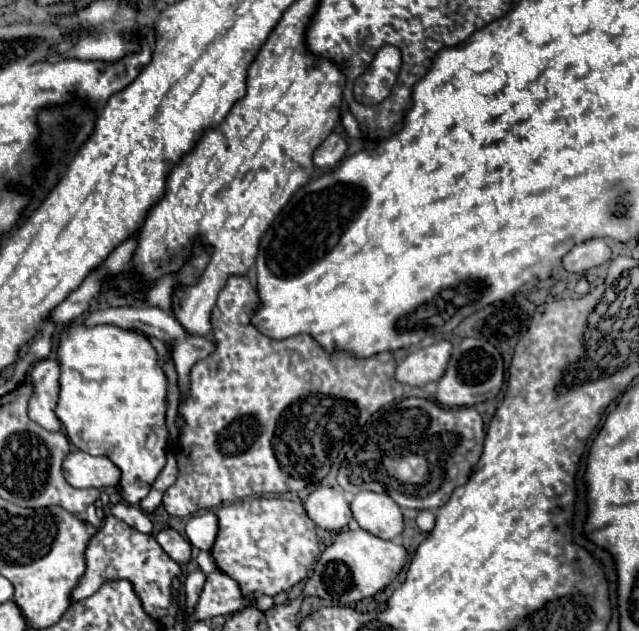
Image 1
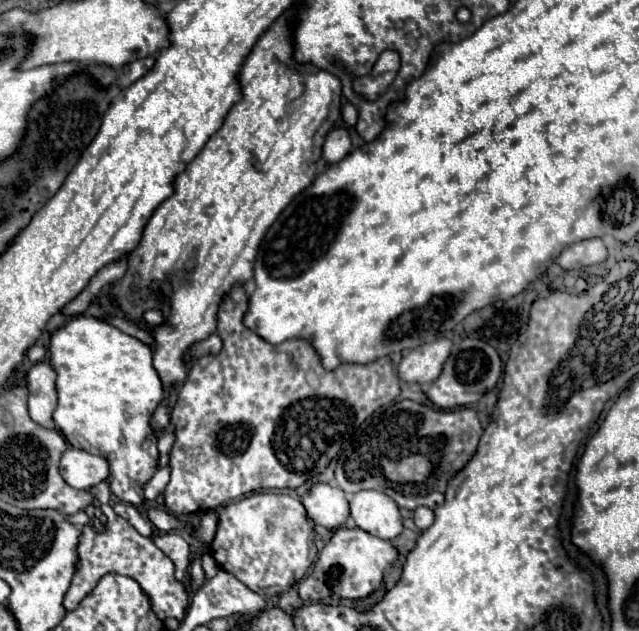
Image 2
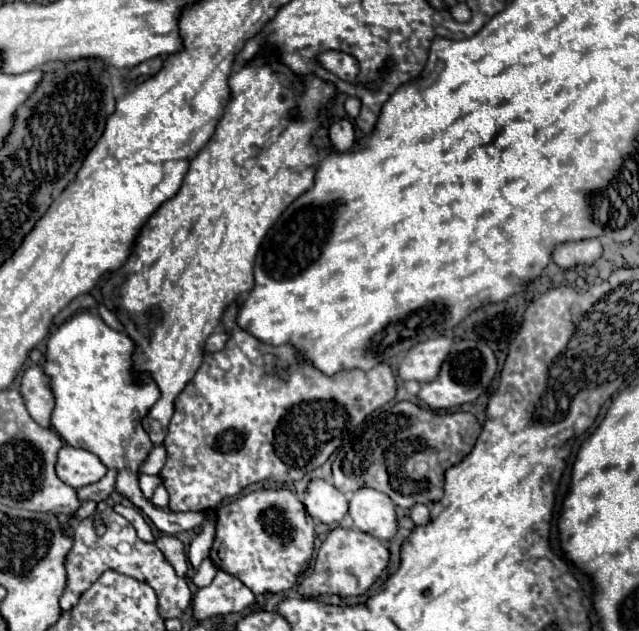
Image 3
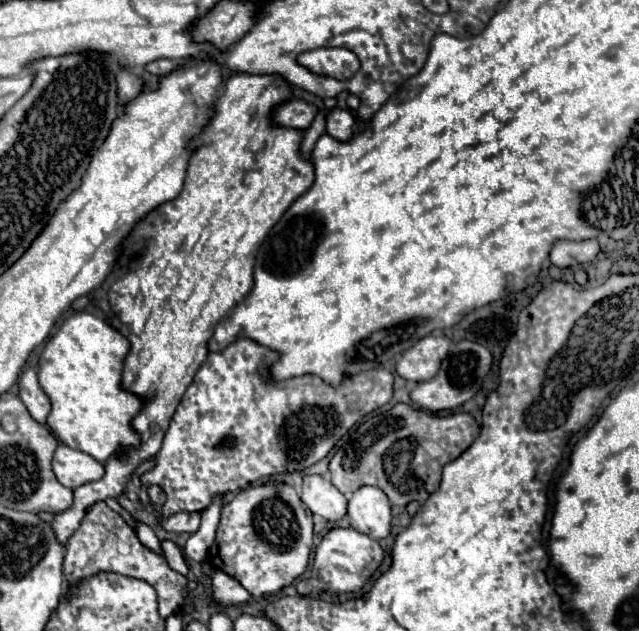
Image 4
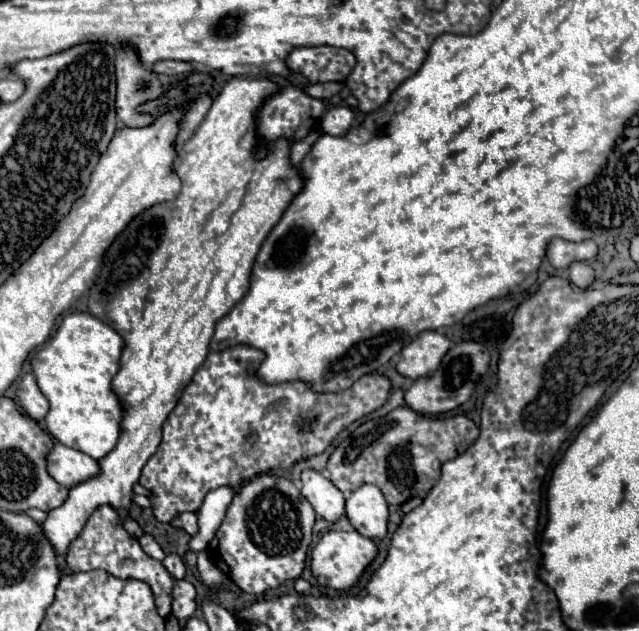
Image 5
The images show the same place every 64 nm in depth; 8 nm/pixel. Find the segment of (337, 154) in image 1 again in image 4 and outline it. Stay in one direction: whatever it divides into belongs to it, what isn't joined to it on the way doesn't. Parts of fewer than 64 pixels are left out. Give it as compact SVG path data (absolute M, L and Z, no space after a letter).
M334 110L326 118L326 132L338 142L348 142L354 136L352 126L354 126L354 116L350 110Z

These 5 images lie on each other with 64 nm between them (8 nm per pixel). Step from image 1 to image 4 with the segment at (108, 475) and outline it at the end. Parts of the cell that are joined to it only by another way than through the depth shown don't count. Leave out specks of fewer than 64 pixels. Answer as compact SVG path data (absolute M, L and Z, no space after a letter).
M66 444L58 446L52 460L52 470L58 482L72 490L78 488L80 484L88 484L104 476L104 466L96 458L92 458L82 450L72 450Z

